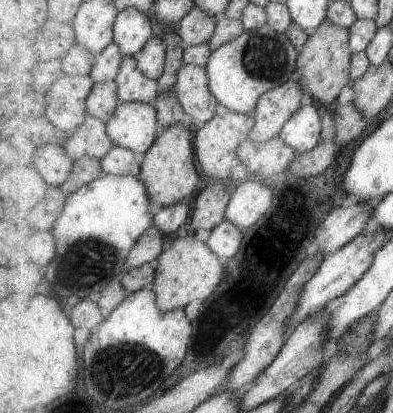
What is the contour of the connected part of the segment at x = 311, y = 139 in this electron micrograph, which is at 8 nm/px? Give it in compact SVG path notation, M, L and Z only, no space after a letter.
M308 101L289 121L280 135L298 154L315 149L321 141L321 115L317 104Z

